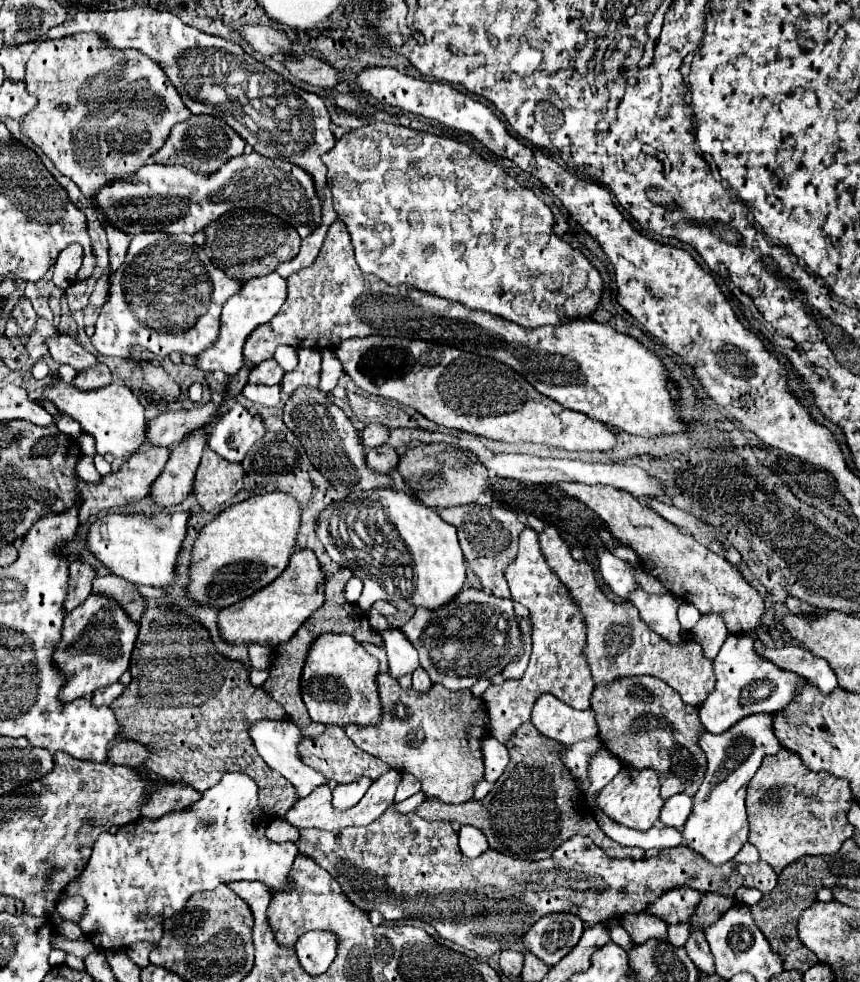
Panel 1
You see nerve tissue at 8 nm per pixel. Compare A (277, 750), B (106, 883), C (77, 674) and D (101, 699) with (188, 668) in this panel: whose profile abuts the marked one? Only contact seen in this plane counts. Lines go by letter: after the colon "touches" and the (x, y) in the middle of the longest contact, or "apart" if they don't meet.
A: touches (264, 760)
B: touches (250, 779)
C: touches (133, 646)
D: touches (117, 697)

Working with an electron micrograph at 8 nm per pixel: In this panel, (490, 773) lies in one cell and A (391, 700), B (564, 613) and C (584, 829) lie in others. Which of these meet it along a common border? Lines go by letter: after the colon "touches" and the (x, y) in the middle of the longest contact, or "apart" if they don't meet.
A: touches (482, 754)
B: touches (496, 738)
C: touches (506, 764)

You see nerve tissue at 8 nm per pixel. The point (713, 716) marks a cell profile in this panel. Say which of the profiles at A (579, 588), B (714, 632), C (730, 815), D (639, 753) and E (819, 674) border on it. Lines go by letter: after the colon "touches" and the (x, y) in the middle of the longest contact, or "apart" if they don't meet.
A: touches (714, 684)
B: touches (720, 646)
C: touches (738, 721)
D: touches (699, 720)
E: touches (774, 663)

